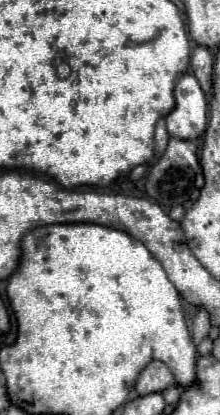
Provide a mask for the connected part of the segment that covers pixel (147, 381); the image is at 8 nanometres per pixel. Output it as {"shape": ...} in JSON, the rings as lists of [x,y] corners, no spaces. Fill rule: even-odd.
{"shape":[[[152,360],[152,362],[140,372],[138,382],[136,382],[136,392],[138,392],[140,396],[152,394],[152,392],[162,392],[162,390],[166,390],[172,382],[174,382],[174,376],[172,376],[170,368],[168,368],[164,362]]]}

